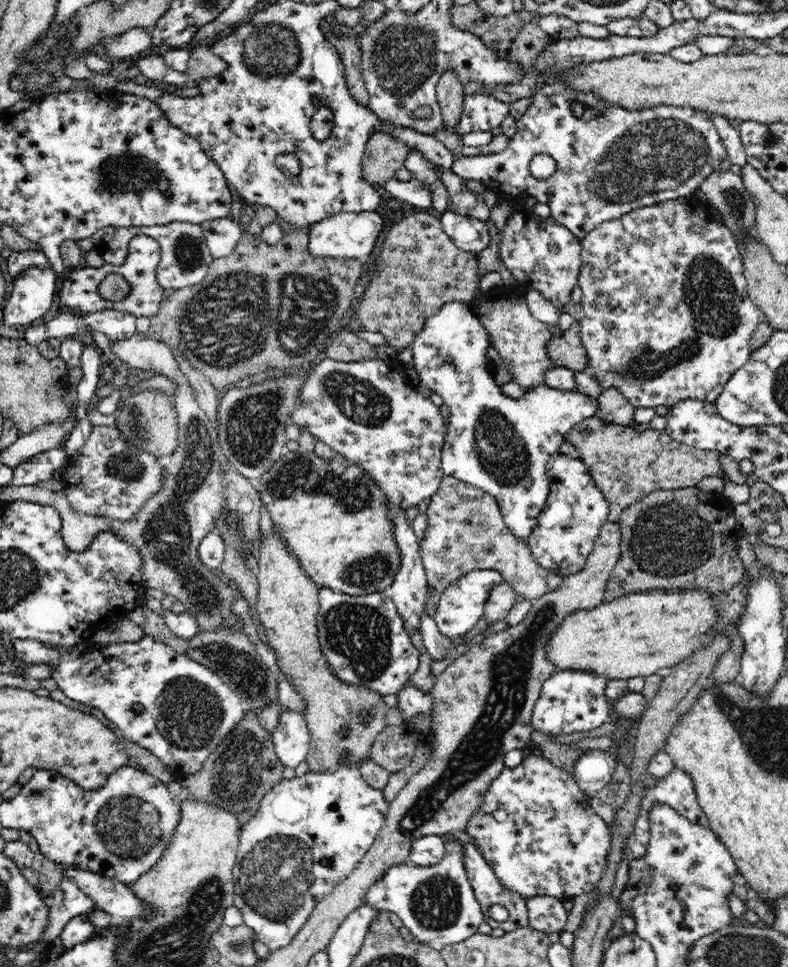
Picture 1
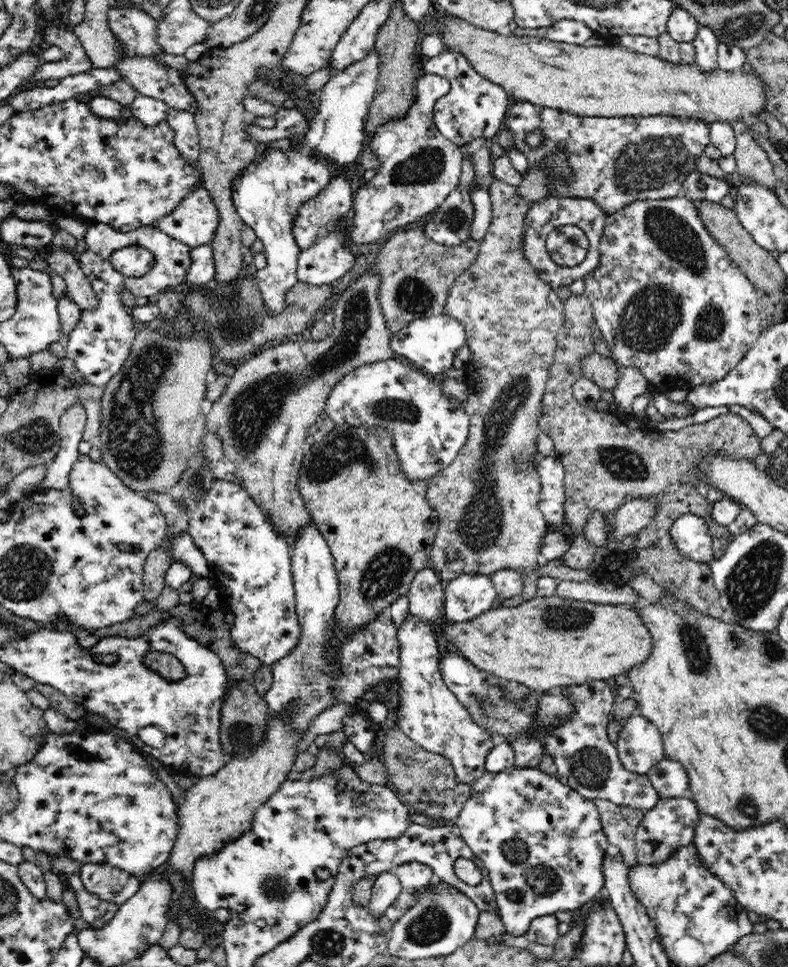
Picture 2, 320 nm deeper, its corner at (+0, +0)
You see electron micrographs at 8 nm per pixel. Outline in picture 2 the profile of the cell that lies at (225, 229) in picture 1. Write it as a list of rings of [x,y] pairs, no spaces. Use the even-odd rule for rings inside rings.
[[[210,244],[193,248],[191,257],[192,262],[186,273],[182,292],[199,286],[206,286],[215,275],[215,262]]]

